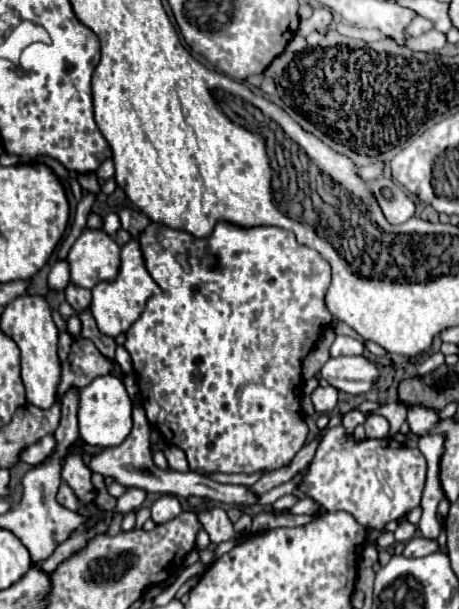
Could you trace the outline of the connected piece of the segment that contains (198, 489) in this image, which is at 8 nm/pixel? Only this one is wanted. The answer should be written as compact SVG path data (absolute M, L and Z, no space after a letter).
M134 407L132 413L134 419L134 427L130 431L130 435L124 439L124 443L112 447L112 449L104 449L100 455L94 455L88 463L90 471L100 473L102 477L110 477L114 481L118 481L124 487L138 487L150 493L160 493L160 495L176 495L176 497L202 497L202 499L210 499L210 501L222 501L222 503L234 503L240 507L246 505L254 505L258 501L258 495L250 493L248 487L242 485L224 485L224 483L216 483L204 475L198 473L164 473L162 469L158 469L152 461L150 455L150 423L144 415L142 407Z

